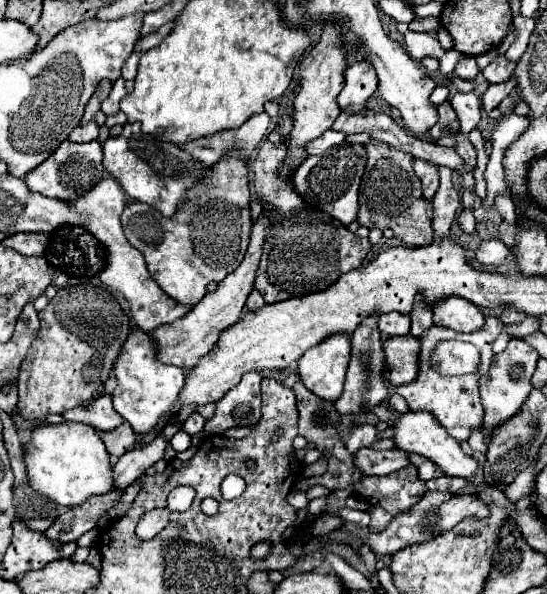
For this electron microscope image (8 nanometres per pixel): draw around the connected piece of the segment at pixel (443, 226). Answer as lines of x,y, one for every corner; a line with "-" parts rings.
440,167
440,187
438,187
438,193
436,193
432,203
434,203
434,219
432,219
434,237
432,237
432,243
440,243
450,233
454,215
460,209
460,197
452,185
452,169

